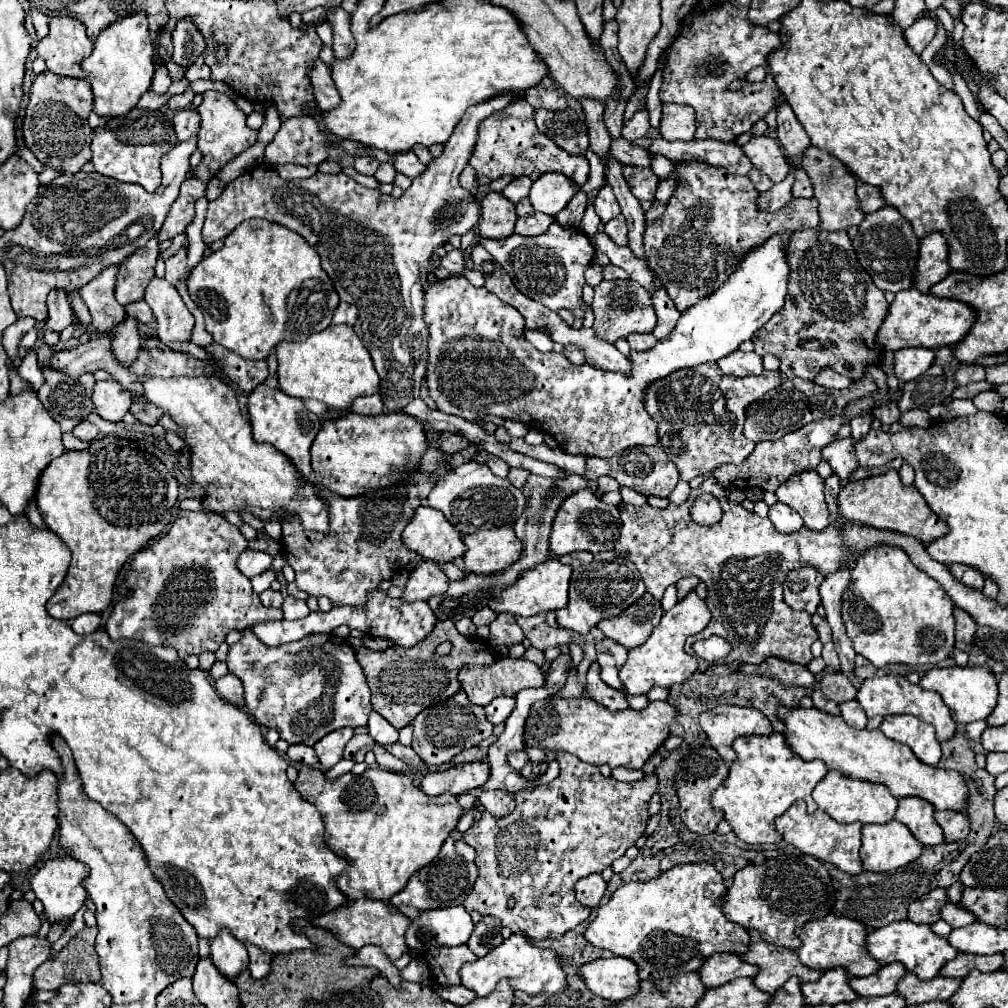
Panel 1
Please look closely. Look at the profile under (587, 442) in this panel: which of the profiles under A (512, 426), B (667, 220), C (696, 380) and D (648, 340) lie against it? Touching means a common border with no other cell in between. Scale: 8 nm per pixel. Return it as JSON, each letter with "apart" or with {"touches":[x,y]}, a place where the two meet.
{"A":{"touches":[520,421]},"B":{"touches":[734,268]},"C":{"touches":[656,382]},"D":{"touches":[645,349]}}

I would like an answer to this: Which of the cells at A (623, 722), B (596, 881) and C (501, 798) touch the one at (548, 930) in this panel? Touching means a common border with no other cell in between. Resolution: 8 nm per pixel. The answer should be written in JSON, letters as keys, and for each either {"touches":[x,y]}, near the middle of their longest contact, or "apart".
{"A":{"touches":[577,758]},"B":{"touches":[574,892]},"C":{"touches":[503,815]}}

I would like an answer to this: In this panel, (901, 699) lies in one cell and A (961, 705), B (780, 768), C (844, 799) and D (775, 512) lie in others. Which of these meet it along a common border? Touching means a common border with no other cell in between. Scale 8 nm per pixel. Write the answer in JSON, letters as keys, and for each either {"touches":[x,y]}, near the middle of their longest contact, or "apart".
{"A":{"touches":[942,701]},"B":"apart","C":"apart","D":"apart"}

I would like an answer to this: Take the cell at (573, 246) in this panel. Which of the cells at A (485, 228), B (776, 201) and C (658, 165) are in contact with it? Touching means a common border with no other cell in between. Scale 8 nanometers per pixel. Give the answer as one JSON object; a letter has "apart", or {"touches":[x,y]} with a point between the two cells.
{"A":{"touches":[496,239]},"B":"apart","C":"apart"}

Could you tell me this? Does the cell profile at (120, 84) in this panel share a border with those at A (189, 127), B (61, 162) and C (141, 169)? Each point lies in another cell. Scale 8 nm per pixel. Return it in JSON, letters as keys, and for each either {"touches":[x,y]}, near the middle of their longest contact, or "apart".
{"A":"apart","B":{"touches":[91,92]},"C":{"touches":[122,114]}}

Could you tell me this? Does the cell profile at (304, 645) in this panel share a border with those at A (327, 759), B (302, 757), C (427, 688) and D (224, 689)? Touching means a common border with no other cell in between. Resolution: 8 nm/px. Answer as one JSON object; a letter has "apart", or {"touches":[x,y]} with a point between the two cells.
{"A":{"touches":[333,731]},"B":{"touches":[303,743]},"C":{"touches":[365,678]},"D":{"touches":[242,685]}}

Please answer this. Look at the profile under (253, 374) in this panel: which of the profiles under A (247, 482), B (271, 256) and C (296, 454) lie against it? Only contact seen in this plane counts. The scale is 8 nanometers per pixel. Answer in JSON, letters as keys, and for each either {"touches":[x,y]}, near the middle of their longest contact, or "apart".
{"A":{"touches":[229,384]},"B":{"touches":[238,352]},"C":{"touches":[255,387]}}

